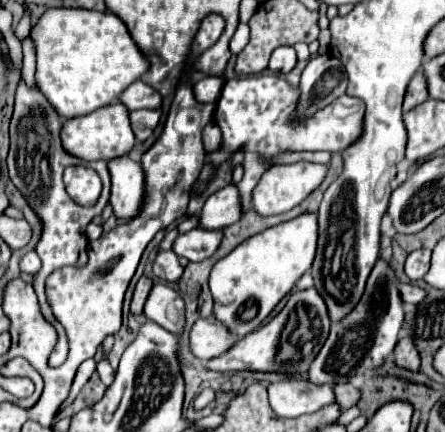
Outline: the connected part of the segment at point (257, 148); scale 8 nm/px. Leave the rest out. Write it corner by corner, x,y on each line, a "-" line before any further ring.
251,75
243,79
229,79
223,85
223,91
219,95
219,121
217,121
217,105
213,113
215,125
221,129
221,147
217,151
205,153
205,163
211,163
215,167
213,175
197,183
193,187
193,195
201,195
209,181
215,177
221,163
225,163
233,153
243,151
243,181
239,183
243,209
251,209
251,193
255,185
259,183
261,175
273,165
271,161
279,153
293,153
293,151
329,151
329,153
341,153
349,145
353,145
361,133
363,133
363,115
365,115
365,103
357,97
343,95
335,99
325,109
317,111
311,117
295,119
295,109
299,105
301,91
299,87
287,83
285,79
277,75

